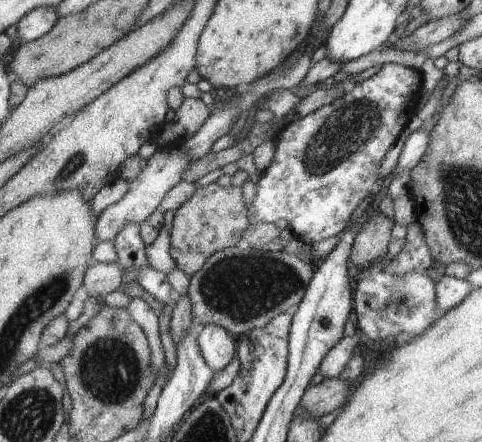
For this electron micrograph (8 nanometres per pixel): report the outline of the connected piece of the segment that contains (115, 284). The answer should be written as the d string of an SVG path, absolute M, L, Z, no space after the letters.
M94 262L86 269L82 285L89 296L104 297L121 289L123 272L119 263Z

